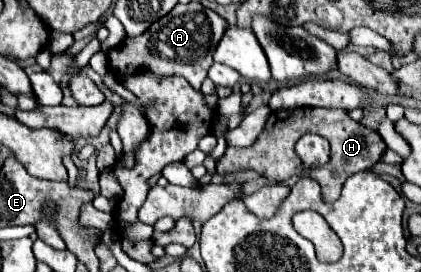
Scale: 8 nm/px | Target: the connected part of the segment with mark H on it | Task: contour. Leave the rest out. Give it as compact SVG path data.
M317 107L279 109L279 111L271 111L261 135L257 137L257 141L253 145L227 147L225 155L217 163L217 171L229 173L229 171L243 171L243 169L251 167L259 175L263 175L265 179L275 181L275 183L287 181L293 175L303 175L303 165L297 165L297 153L293 147L295 147L297 139L303 137L305 133L321 135L331 143L331 165L309 171L311 177L317 177L317 181L321 181L325 201L335 201L341 193L341 185L343 185L345 177L373 167L385 151L385 141L379 137L377 131L361 127L361 123L353 121L341 109L317 109Z

